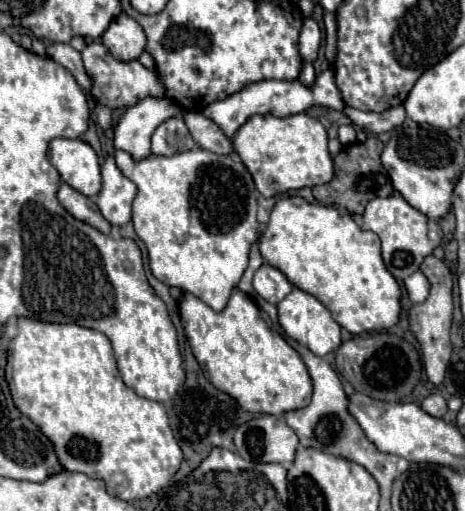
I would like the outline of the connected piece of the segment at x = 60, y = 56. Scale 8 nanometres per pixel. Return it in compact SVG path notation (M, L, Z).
M57 42L57 44L51 44L51 46L47 48L47 56L53 58L55 62L59 62L61 66L65 66L65 68L75 76L77 84L79 84L85 92L91 92L93 82L91 82L87 70L83 68L81 54L79 54L75 48L71 48L69 44L61 44L61 42Z

